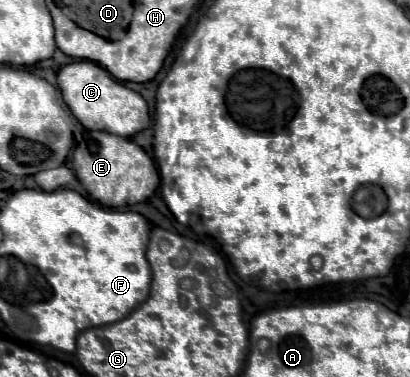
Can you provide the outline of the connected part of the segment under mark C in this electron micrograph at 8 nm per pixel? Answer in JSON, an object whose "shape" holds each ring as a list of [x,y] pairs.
{"shape":[[[75,61],[63,65],[57,73],[57,85],[63,101],[85,129],[99,129],[121,137],[131,137],[149,125],[149,109],[145,99],[133,89],[115,81],[103,67],[91,61]]]}

